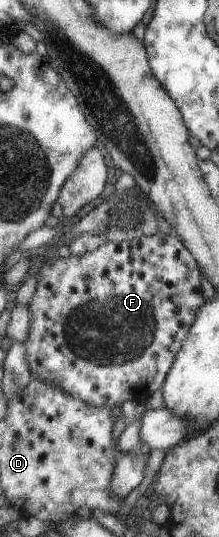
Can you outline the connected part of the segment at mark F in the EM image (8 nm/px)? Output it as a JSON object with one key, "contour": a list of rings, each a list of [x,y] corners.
{"contour":[[[157,232],[128,241],[113,242],[105,240],[95,250],[78,255],[70,254],[67,257],[55,256],[49,259],[36,274],[35,291],[28,302],[28,311],[30,312],[29,328],[27,338],[22,343],[25,346],[25,360],[30,374],[43,381],[51,381],[68,395],[73,395],[83,402],[88,402],[91,406],[108,409],[113,408],[115,404],[125,402],[125,400],[135,400],[135,392],[139,392],[145,386],[147,386],[147,396],[153,390],[157,390],[161,386],[161,380],[165,380],[175,353],[179,350],[185,335],[190,330],[190,326],[194,324],[198,310],[202,308],[201,302],[203,302],[203,298],[201,298],[201,282],[199,282],[200,268],[197,268],[196,260],[191,258],[192,254],[189,254],[185,247],[175,234],[168,235],[167,233]]]}

